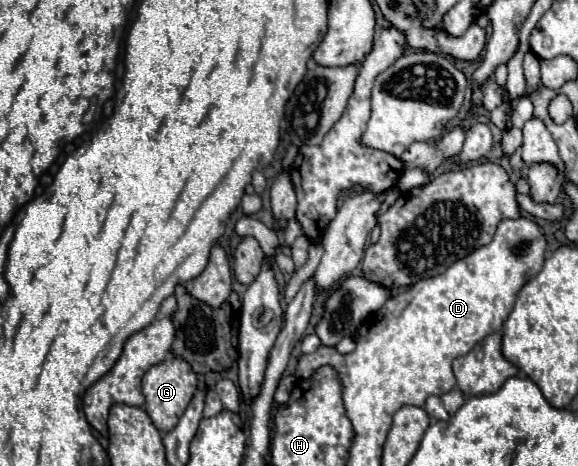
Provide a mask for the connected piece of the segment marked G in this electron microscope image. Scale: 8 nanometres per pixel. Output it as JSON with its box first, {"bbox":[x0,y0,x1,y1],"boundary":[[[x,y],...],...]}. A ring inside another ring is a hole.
{"bbox":[142,358,198,432],"boundary":[[[170,358],[170,360],[164,360],[156,366],[152,366],[144,378],[142,378],[142,394],[146,398],[146,406],[144,410],[148,412],[148,416],[152,418],[154,426],[160,430],[160,432],[170,432],[180,416],[184,414],[190,398],[194,396],[196,392],[196,384],[198,384],[198,378],[196,374],[192,372],[192,368],[188,366],[188,362],[180,360],[180,358]],[[190,390],[190,394],[188,394]]]}

